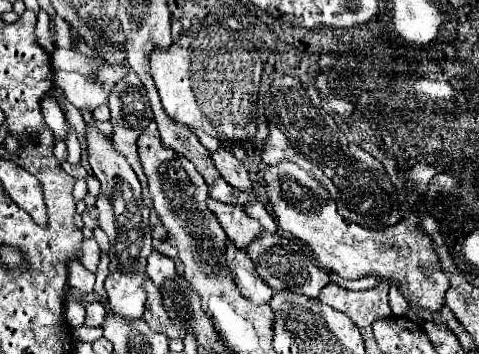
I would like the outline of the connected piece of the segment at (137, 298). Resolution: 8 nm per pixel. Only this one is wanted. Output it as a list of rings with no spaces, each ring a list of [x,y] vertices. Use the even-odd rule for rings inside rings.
[[[87,128],[89,142],[89,164],[97,180],[101,182],[101,192],[97,196],[99,224],[109,234],[111,250],[109,250],[109,276],[105,280],[105,290],[109,298],[109,306],[115,314],[123,314],[125,318],[137,320],[143,316],[145,306],[145,290],[143,280],[147,256],[153,252],[151,246],[151,230],[149,230],[149,210],[141,200],[141,184],[131,170],[129,162],[111,146],[111,140],[105,138],[99,130]]]

